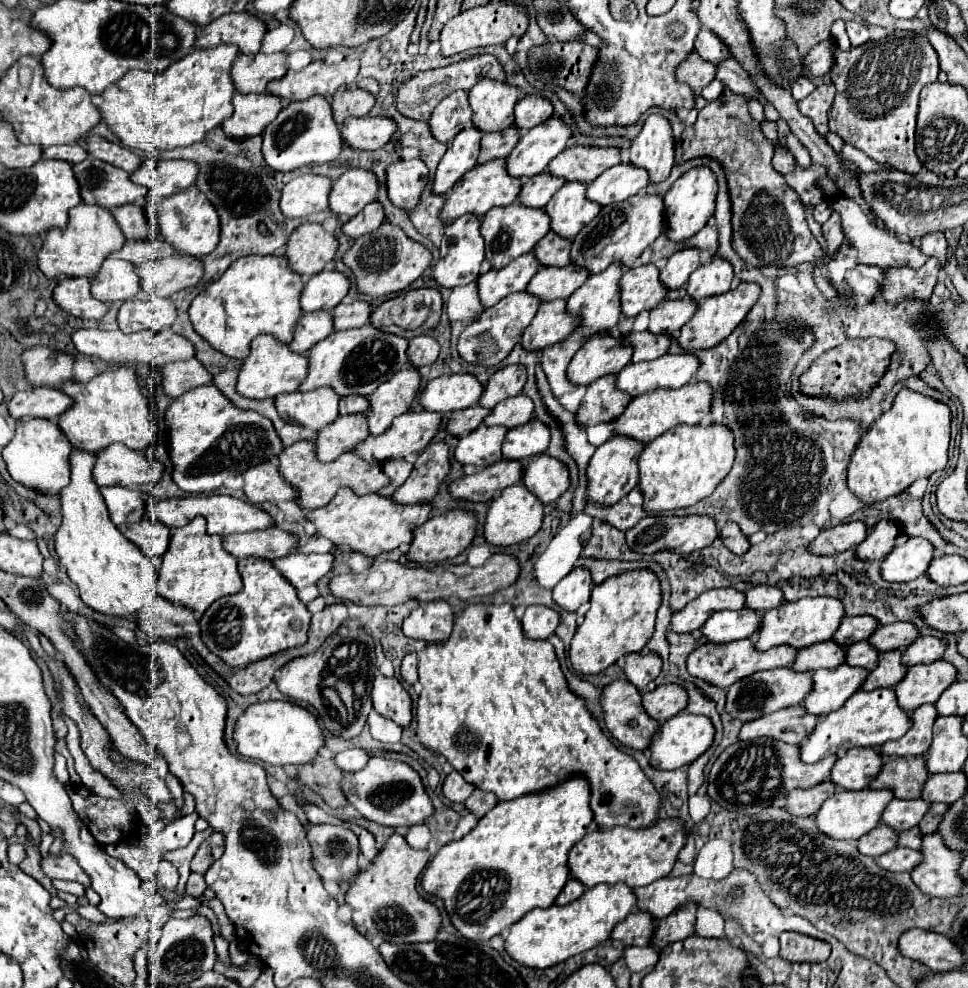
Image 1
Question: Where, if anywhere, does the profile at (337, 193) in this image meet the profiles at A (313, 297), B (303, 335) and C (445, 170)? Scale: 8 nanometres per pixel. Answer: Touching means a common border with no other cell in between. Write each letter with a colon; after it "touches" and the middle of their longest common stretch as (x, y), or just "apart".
A: apart
B: apart
C: apart

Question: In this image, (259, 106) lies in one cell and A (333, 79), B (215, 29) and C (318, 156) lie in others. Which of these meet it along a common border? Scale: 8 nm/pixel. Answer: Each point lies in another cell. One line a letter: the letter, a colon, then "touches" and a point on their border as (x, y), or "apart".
A: touches (275, 95)
B: apart
C: touches (273, 119)

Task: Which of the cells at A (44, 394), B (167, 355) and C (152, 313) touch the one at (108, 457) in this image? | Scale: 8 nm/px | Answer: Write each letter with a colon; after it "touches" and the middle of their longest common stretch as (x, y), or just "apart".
A: apart
B: apart
C: apart

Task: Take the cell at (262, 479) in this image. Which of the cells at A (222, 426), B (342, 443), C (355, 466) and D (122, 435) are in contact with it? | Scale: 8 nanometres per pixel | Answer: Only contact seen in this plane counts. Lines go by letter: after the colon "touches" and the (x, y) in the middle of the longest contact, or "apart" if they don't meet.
A: touches (252, 466)
B: apart
C: touches (289, 485)
D: apart

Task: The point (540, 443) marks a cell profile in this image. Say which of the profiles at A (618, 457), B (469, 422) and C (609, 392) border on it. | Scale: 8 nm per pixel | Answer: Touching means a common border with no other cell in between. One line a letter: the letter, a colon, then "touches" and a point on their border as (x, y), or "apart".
A: apart
B: apart
C: apart

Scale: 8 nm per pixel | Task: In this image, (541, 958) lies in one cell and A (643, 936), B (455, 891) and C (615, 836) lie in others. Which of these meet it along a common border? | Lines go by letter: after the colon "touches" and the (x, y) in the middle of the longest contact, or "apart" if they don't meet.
A: touches (618, 923)
B: touches (525, 914)
C: touches (610, 884)

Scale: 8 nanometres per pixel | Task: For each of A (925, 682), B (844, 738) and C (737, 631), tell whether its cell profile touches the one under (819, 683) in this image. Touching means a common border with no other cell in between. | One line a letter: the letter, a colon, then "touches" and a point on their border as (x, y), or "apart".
A: apart
B: touches (842, 705)
C: apart

